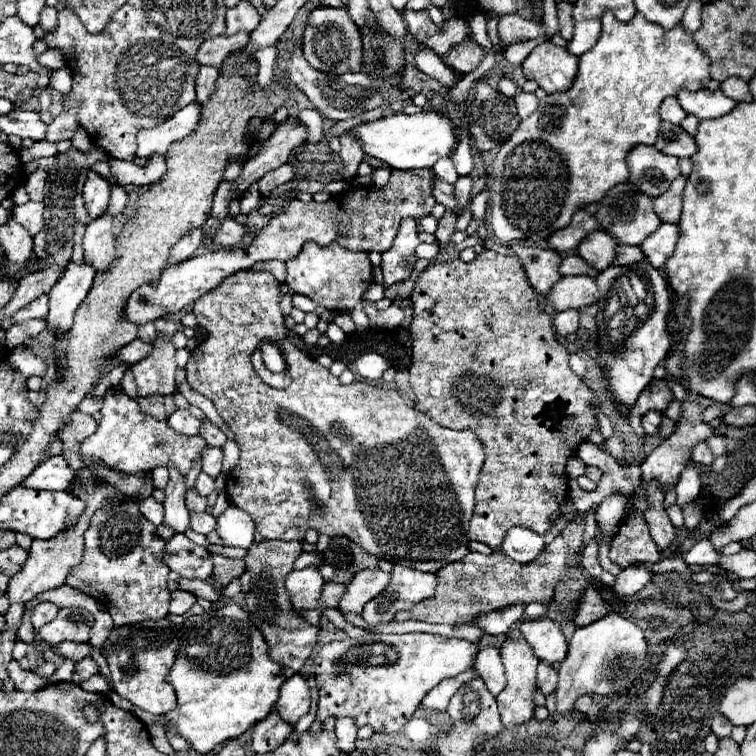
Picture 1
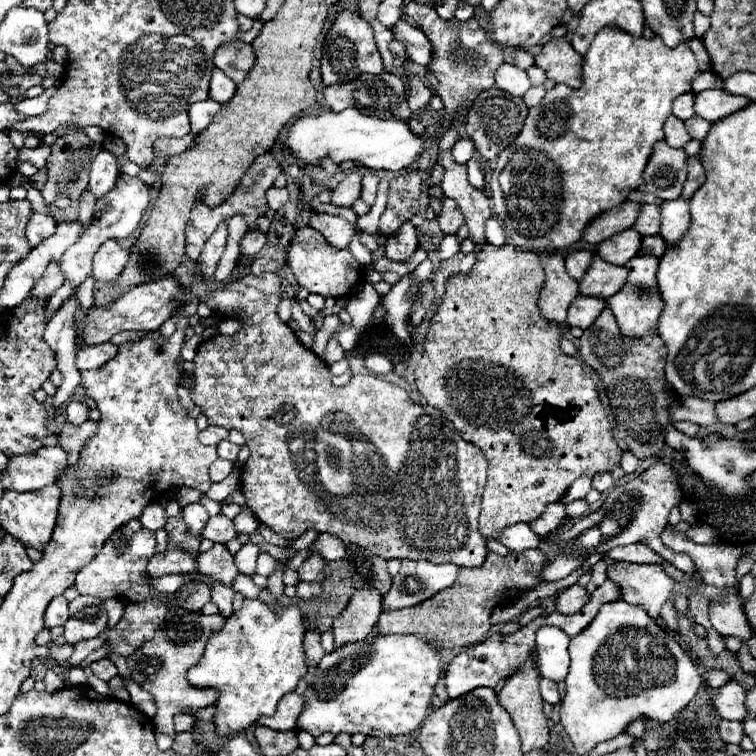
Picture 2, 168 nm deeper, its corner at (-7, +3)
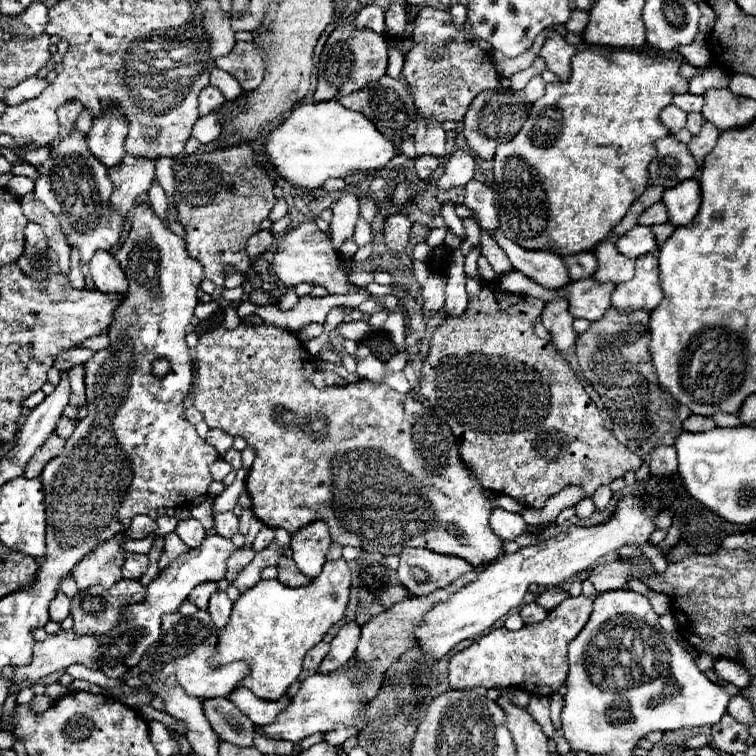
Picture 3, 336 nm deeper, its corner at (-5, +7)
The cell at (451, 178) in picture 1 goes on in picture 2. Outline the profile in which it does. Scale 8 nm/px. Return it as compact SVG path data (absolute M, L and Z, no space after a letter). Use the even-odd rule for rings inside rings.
M458 140L452 146L452 154L458 164L466 164L472 158L472 152L474 152L474 144L470 140Z

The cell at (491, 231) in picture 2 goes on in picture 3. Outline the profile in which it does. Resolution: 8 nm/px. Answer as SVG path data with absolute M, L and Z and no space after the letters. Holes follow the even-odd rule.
M498 228L498 236L494 236L494 240L500 242L500 248L506 252L512 266L516 270L520 270L522 274L530 276L536 284L540 284L548 290L558 290L570 282L568 270L558 254L524 250L522 246L508 240L500 228Z

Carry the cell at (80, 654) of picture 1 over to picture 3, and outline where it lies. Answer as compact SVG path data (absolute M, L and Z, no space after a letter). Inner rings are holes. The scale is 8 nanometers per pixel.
M210 698L202 702L202 708L220 740L238 746L252 746L254 724L242 712L238 712L234 702L228 698Z

